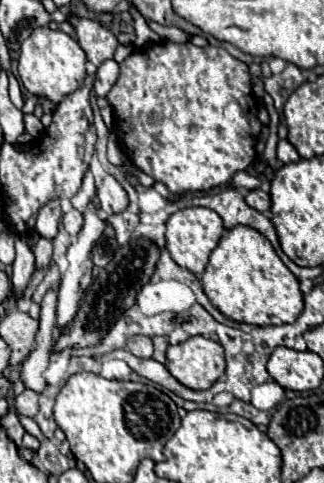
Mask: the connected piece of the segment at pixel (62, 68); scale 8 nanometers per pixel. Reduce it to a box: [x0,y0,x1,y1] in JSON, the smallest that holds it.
[18,27,86,105]

